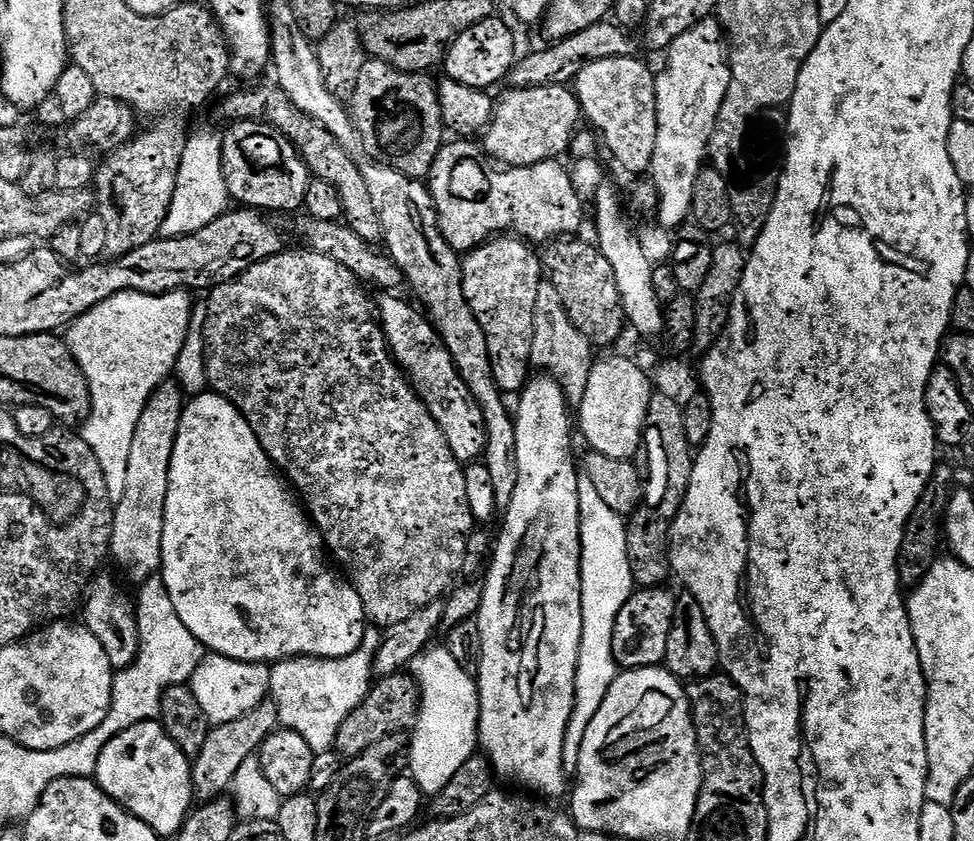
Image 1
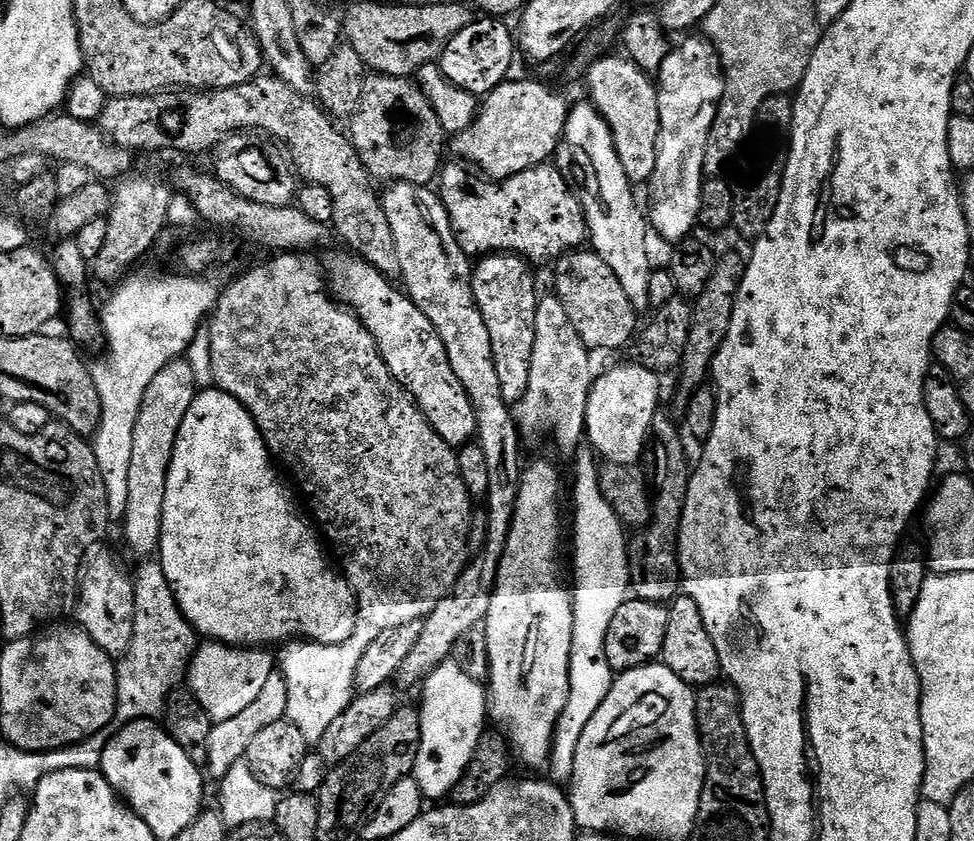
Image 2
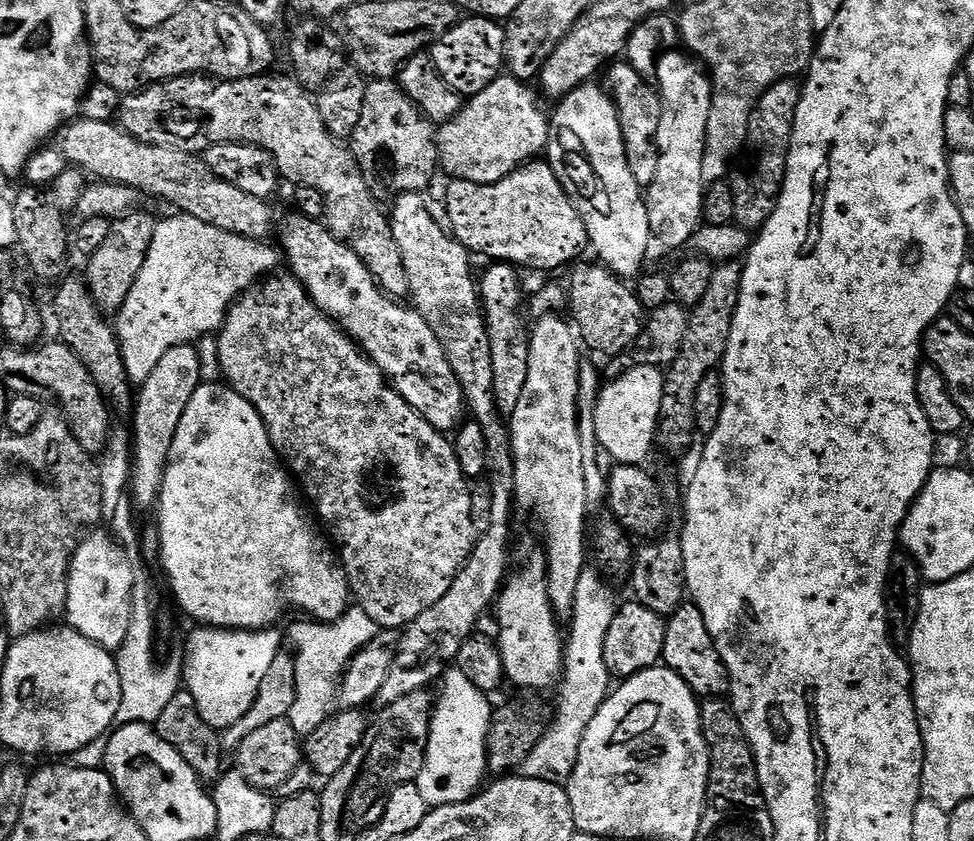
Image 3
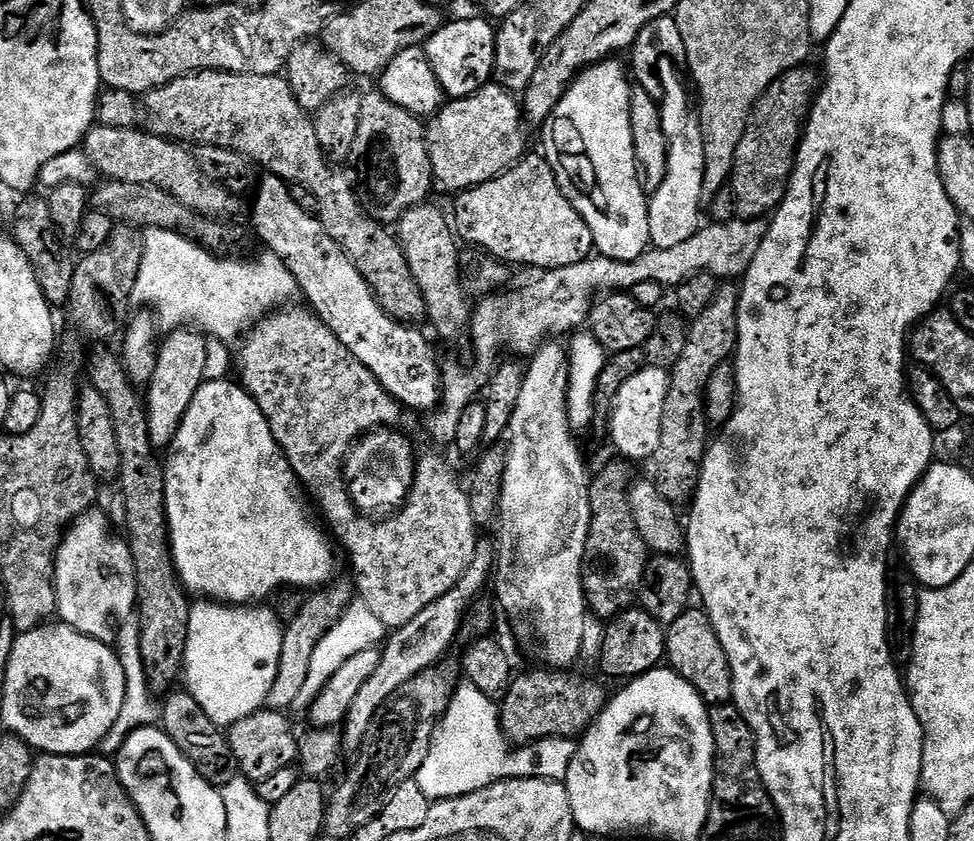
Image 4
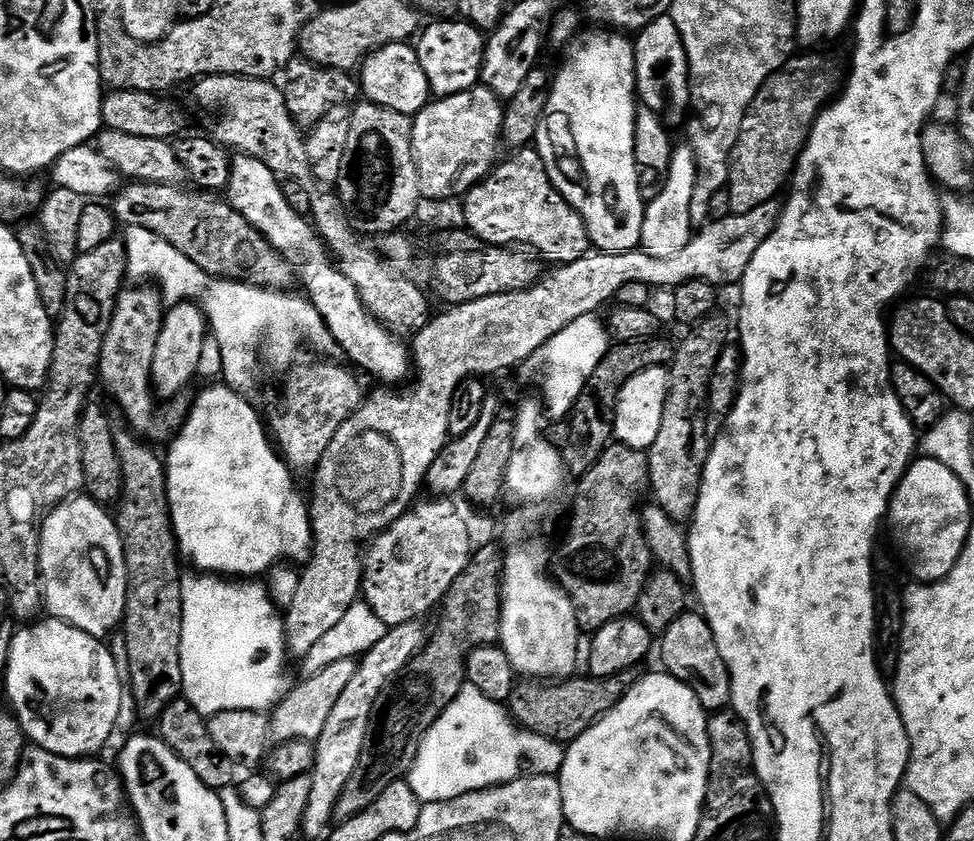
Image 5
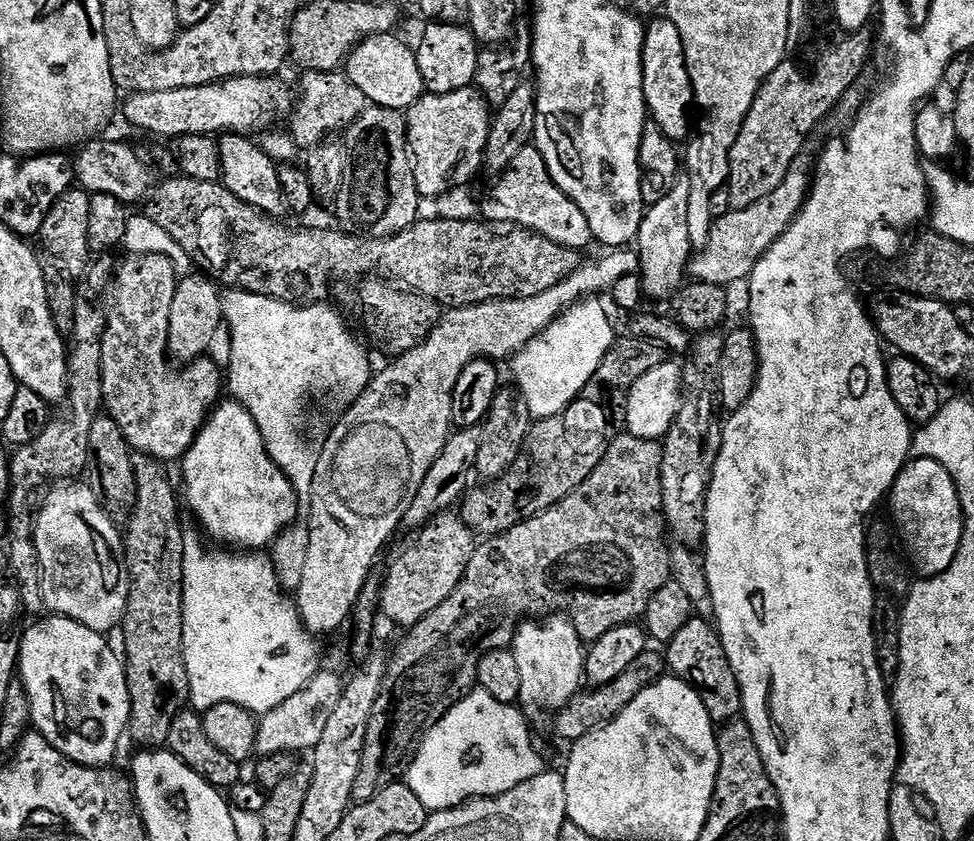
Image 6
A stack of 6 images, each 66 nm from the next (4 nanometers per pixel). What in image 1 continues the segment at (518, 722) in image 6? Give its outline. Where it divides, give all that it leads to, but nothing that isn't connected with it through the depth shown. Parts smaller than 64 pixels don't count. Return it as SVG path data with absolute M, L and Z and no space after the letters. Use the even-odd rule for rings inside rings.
M447 647L435 648L425 651L414 661L414 672L420 688L420 708L410 732L407 767L412 781L428 798L437 796L446 786L446 782L450 782L450 778L454 778L454 774L462 770L462 766L477 751L480 734L480 689L473 673L462 670L462 666L454 662L454 654L450 654Z

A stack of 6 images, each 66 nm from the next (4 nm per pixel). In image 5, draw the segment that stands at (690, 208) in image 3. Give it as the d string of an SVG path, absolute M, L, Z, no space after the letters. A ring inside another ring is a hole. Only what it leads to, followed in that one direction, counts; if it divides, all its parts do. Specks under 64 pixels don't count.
M691 143L673 147L672 161L666 182L662 186L662 194L658 198L647 201L642 222L642 238L640 248L655 256L669 256L678 254L686 242L690 242L694 235L694 225L690 218L690 202L694 198L694 186L698 178L696 169L696 151Z

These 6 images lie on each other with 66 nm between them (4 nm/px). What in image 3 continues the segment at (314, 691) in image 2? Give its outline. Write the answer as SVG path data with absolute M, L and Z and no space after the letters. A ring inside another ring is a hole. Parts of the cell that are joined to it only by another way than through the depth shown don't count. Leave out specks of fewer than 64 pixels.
M351 605L337 621L315 622L301 620L294 623L286 632L286 638L294 644L295 655L295 700L287 719L297 733L307 736L325 721L331 711L330 706L337 701L339 683L349 661L360 652L362 646L377 636L378 624L359 605Z

